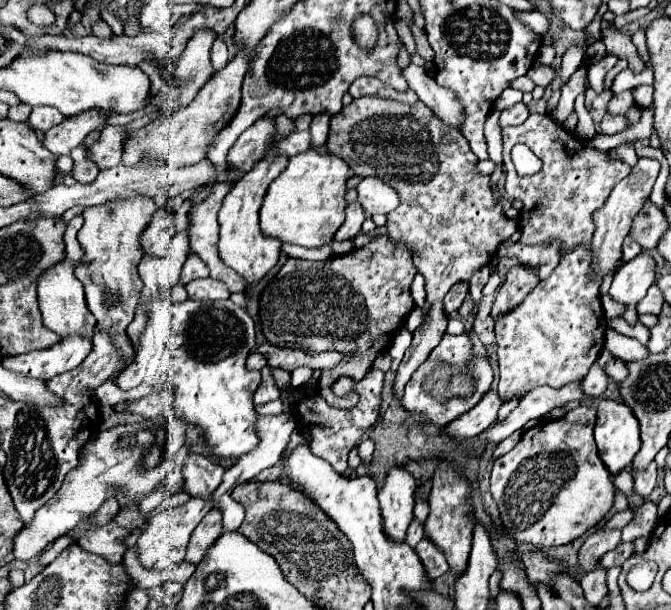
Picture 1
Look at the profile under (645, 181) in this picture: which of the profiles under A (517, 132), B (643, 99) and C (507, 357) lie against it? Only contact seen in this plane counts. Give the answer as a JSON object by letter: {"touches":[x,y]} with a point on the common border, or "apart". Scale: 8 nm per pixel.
{"A":{"touches":[604,204]},"B":"apart","C":{"touches":[595,262]}}

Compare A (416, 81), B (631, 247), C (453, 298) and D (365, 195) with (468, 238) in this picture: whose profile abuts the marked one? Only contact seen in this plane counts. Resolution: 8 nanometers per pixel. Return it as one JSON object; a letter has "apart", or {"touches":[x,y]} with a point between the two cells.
{"A":{"touches":[438,117]},"B":"apart","C":{"touches":[446,294]},"D":{"touches":[390,187]}}

